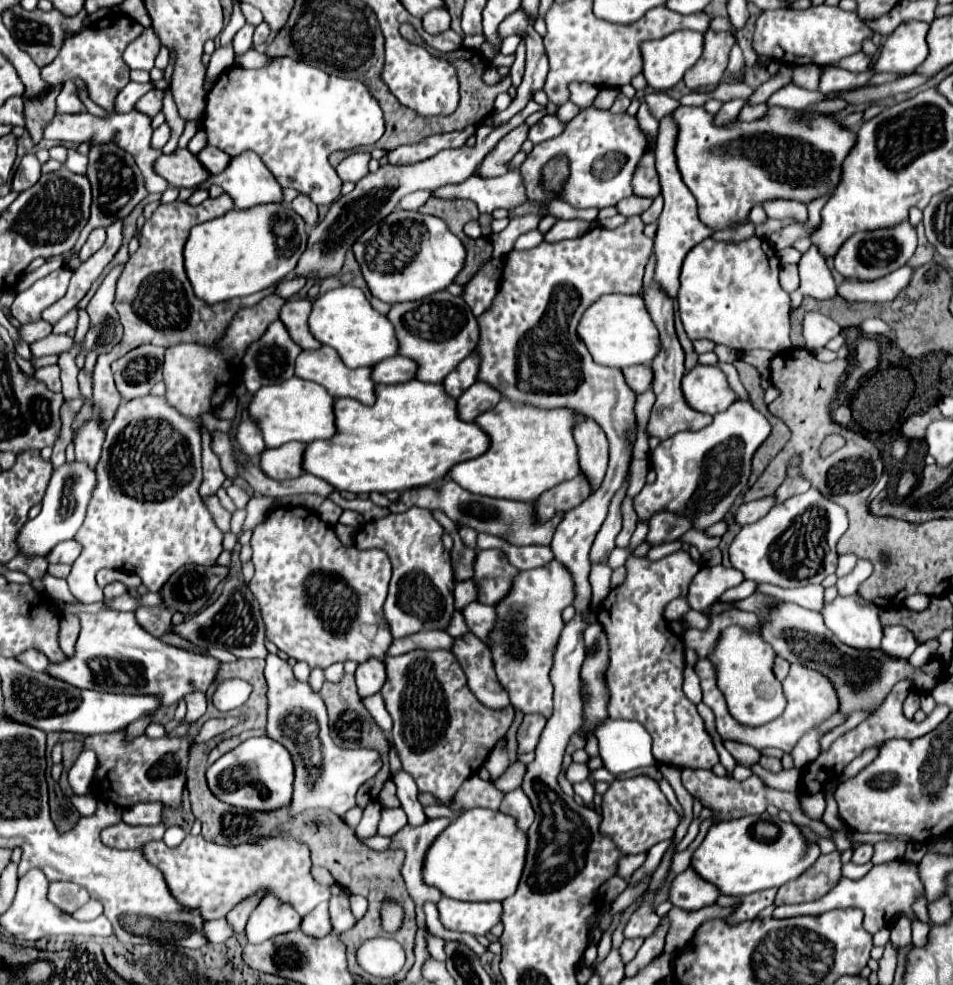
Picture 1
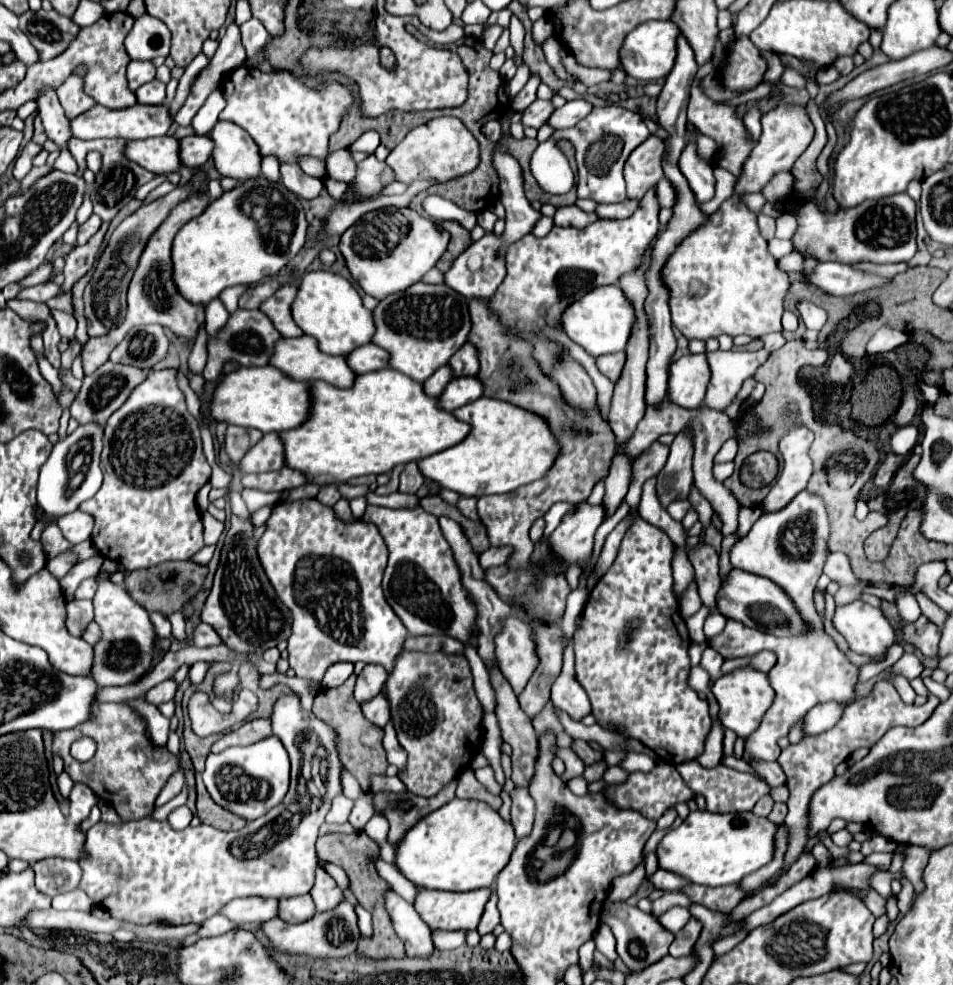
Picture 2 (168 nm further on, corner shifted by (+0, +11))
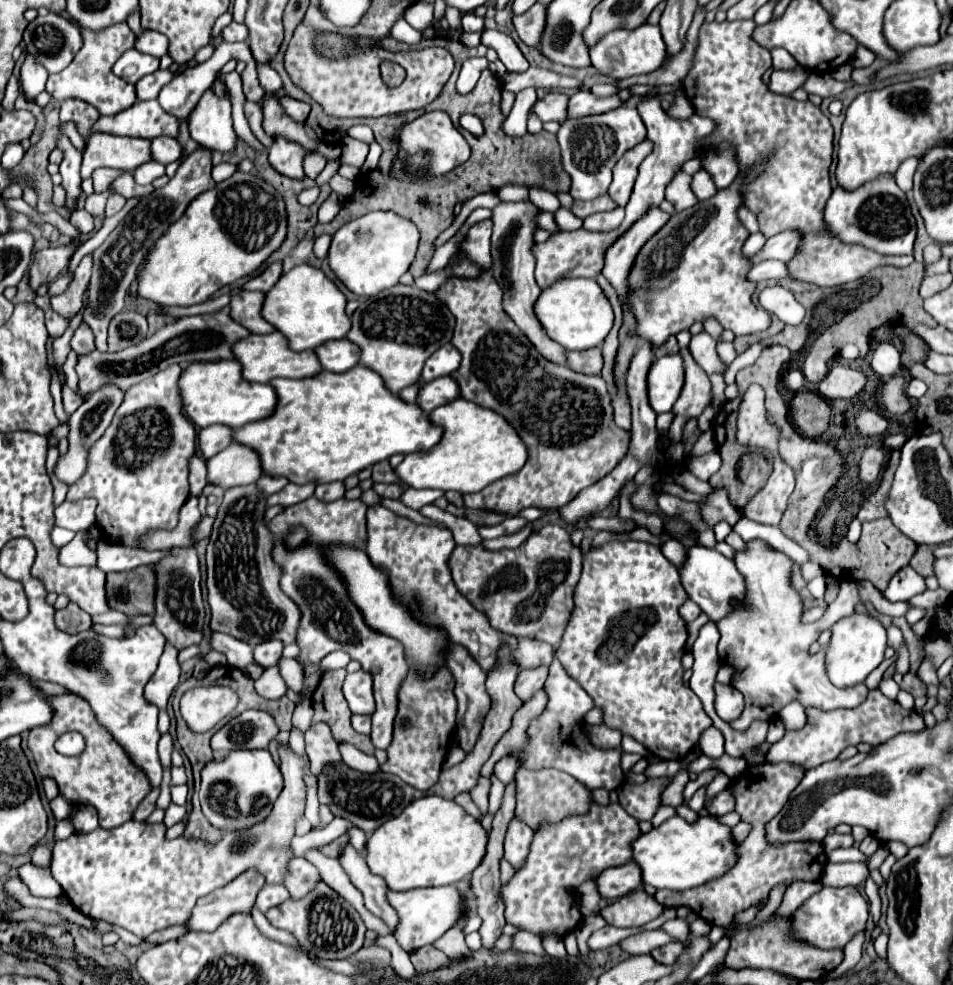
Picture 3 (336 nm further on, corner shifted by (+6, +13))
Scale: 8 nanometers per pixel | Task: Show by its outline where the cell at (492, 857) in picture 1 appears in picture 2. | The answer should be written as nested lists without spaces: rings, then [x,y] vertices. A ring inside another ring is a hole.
[[[453,798],[407,830],[395,848],[395,866],[417,888],[453,892],[489,888],[509,862],[515,844],[513,826],[497,810],[479,800]]]

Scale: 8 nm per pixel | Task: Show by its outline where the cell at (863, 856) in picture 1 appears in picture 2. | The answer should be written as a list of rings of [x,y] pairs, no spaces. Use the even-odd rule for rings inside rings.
[[[875,836],[875,838],[869,838],[867,842],[863,842],[861,846],[861,854],[863,856],[869,856],[873,852],[893,852],[897,848],[897,844],[889,838],[883,838],[883,836]]]

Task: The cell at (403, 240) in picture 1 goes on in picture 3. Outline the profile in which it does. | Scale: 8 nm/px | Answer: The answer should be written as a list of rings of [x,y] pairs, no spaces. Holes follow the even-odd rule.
[[[369,212],[341,226],[329,248],[329,266],[337,278],[357,296],[377,296],[381,290],[393,288],[409,270],[419,248],[419,228],[395,212]]]

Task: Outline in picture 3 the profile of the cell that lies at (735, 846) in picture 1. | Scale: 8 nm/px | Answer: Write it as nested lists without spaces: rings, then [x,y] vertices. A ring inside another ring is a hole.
[[[701,814],[693,824],[685,822],[681,816],[673,816],[633,842],[633,858],[643,870],[643,884],[669,890],[689,890],[729,872],[729,868],[739,860],[737,846],[731,828],[721,824],[715,816]]]

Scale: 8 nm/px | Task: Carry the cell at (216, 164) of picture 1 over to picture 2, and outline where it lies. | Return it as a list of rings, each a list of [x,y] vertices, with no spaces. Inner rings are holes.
[[[185,136],[179,140],[179,158],[187,168],[201,168],[213,152],[209,136]]]

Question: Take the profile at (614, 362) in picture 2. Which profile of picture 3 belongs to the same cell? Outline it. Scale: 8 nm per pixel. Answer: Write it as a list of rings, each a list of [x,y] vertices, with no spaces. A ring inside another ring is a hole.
[[[589,348],[583,352],[569,352],[569,368],[581,374],[599,376],[603,370],[601,348]]]

